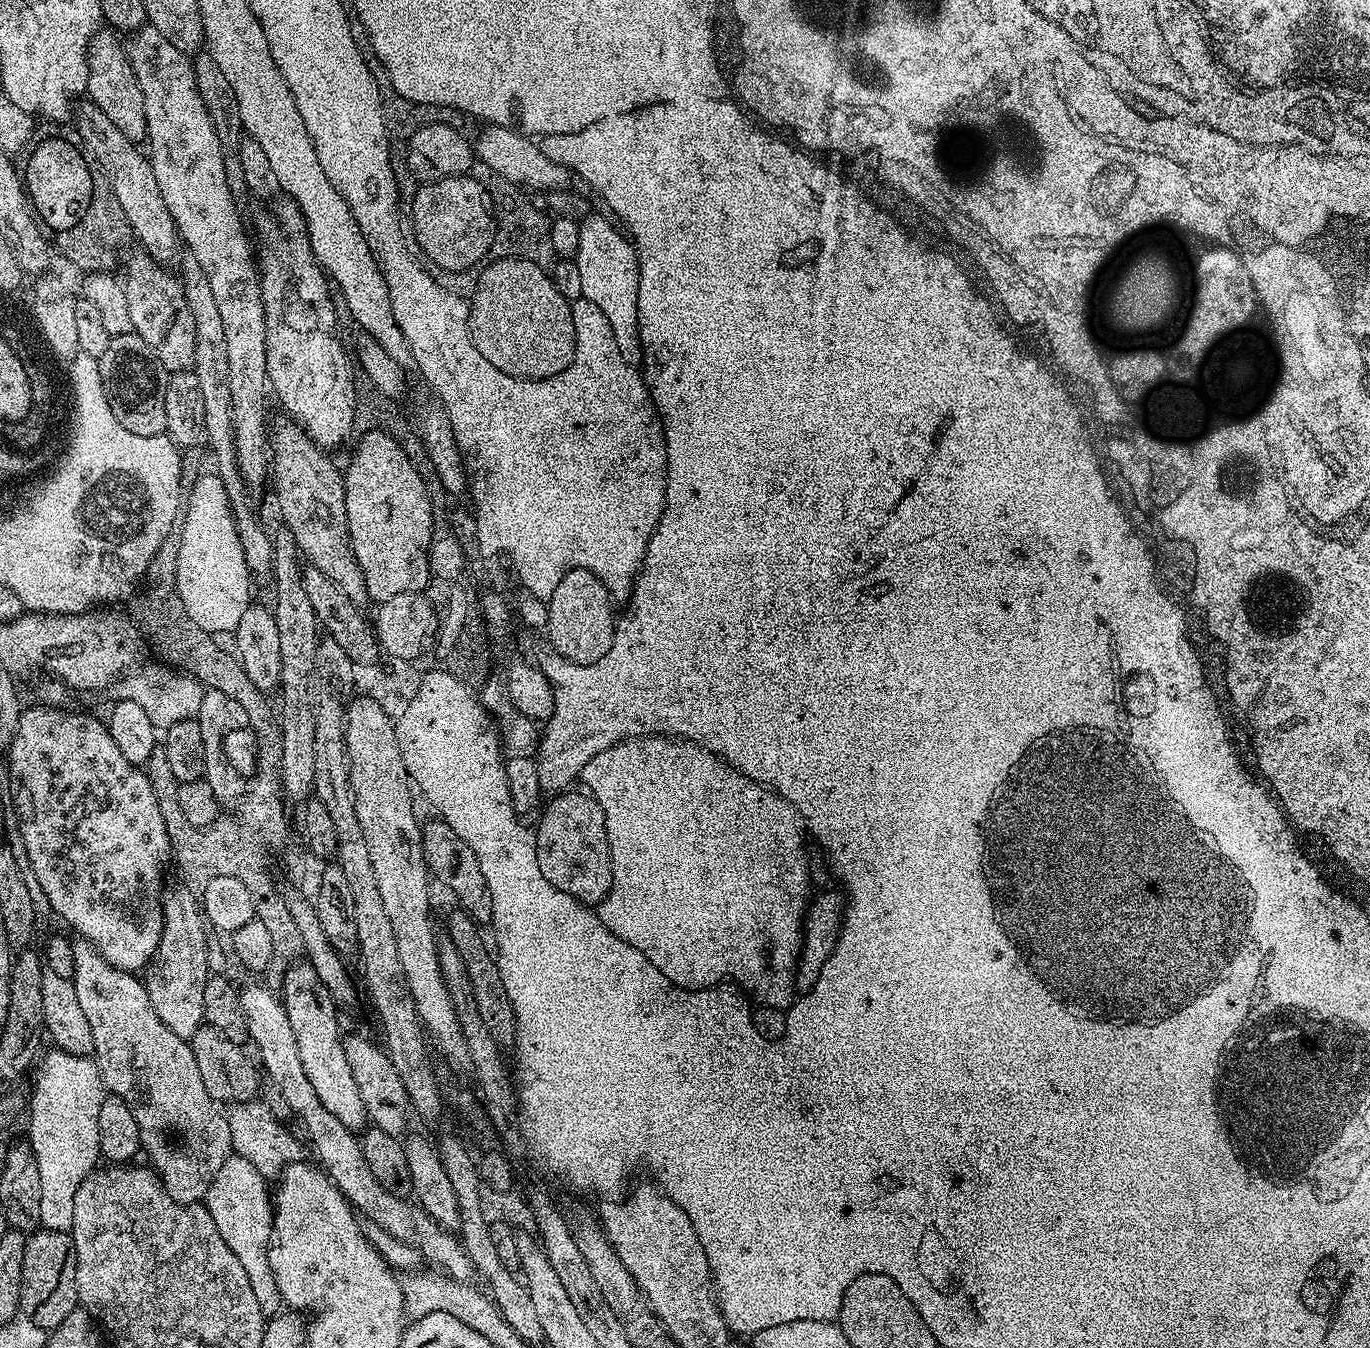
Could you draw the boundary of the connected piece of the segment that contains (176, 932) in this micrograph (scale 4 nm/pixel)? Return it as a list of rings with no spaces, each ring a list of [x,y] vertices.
[[[179,886],[173,892],[165,891],[162,896],[164,906],[164,929],[160,935],[160,945],[149,962],[143,977],[144,988],[150,1002],[178,1038],[191,1041],[195,1032],[204,1024],[204,987],[210,975],[208,952],[204,949],[206,921],[201,905],[192,897],[193,889]]]

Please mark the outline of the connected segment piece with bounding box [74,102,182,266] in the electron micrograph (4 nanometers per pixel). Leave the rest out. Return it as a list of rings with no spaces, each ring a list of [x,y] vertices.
[[[84,102],[81,108],[79,105],[74,116],[74,126],[82,130],[86,152],[98,160],[109,179],[113,194],[128,219],[131,235],[140,239],[139,247],[161,264],[171,265],[171,260],[173,263],[177,259],[182,241],[180,233],[176,231],[174,218],[162,200],[162,190],[158,190],[158,178],[154,178],[151,159],[145,153],[143,156],[136,149],[139,147],[134,141],[126,138],[126,134],[122,134],[122,130],[118,130],[118,126],[114,126],[114,122],[110,122],[110,118],[106,118],[106,114],[102,114],[102,110],[98,110],[91,102]]]

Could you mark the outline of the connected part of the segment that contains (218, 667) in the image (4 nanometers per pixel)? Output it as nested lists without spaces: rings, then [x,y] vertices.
[[[173,534],[164,539],[162,546],[158,546],[158,554],[154,554],[146,573],[148,589],[135,597],[136,605],[130,609],[130,615],[136,621],[139,635],[144,637],[147,647],[153,648],[165,665],[181,672],[188,672],[208,688],[222,690],[222,694],[234,698],[234,702],[248,709],[248,722],[251,731],[256,731],[256,748],[260,751],[254,760],[255,771],[262,768],[274,768],[279,771],[280,765],[276,763],[276,756],[282,758],[281,725],[275,715],[272,717],[272,712],[264,701],[267,700],[265,693],[260,692],[258,686],[250,682],[250,678],[246,678],[246,670],[240,668],[239,659],[229,649],[228,653],[226,649],[220,648],[219,642],[216,641],[219,639],[215,635],[202,630],[188,617],[178,598],[176,563],[179,545],[179,535]]]

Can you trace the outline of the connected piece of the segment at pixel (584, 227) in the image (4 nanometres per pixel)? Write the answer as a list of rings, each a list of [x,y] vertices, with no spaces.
[[[595,214],[580,220],[578,254],[574,258],[576,276],[580,279],[579,295],[594,302],[600,315],[606,322],[610,322],[616,345],[620,347],[622,354],[632,358],[635,357],[635,352],[637,355],[641,351],[640,331],[636,325],[640,258],[636,254],[635,243],[611,219],[608,220]]]

